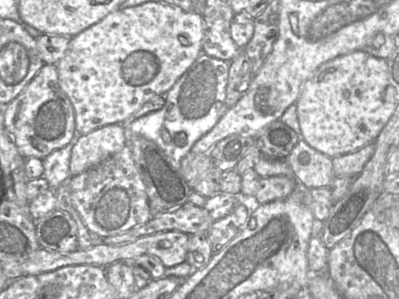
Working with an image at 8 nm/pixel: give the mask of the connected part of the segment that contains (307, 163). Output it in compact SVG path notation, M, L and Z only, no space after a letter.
M303 139L286 158L295 180L307 188L328 188L335 178L332 158L312 148Z

